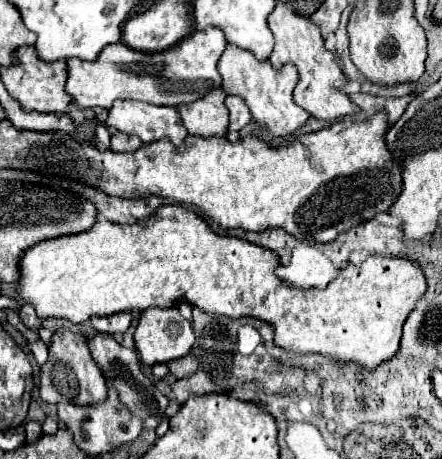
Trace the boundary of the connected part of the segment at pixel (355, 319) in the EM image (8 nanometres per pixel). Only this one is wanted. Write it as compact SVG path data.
M162 206L154 216L130 226L112 222L96 222L94 228L76 236L60 236L40 242L22 254L18 300L32 304L40 318L66 318L74 324L92 316L108 316L116 312L134 312L146 308L168 308L178 298L212 314L232 318L256 316L274 326L274 340L292 354L320 352L340 362L358 362L372 368L396 354L404 318L410 314L416 298L426 290L422 268L406 258L386 258L382 254L368 256L360 264L348 262L340 276L324 290L298 290L286 286L276 274L278 256L244 238L216 234L208 222L184 206Z

